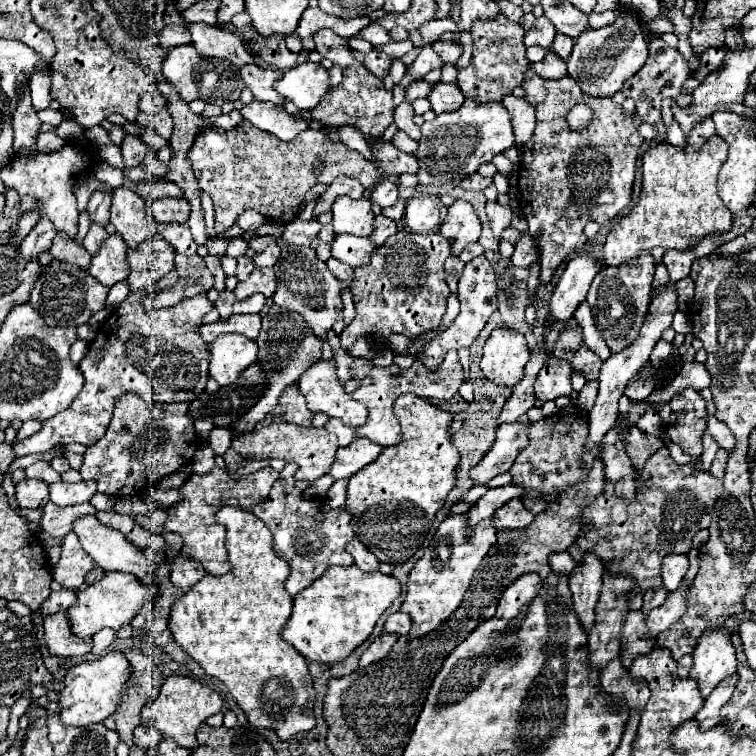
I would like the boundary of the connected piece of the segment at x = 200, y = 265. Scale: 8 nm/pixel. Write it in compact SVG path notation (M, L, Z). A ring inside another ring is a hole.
M176 254L176 268L180 272L178 284L172 286L168 292L160 292L154 300L148 300L146 308L168 308L182 300L184 296L206 294L214 286L212 274L198 254L196 256Z

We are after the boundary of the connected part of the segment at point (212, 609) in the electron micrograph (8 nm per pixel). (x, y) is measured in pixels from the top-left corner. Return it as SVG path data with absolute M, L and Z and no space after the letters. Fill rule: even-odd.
M224 506L218 510L216 520L226 526L226 550L232 570L226 576L208 574L192 590L188 590L174 604L168 628L176 644L190 658L194 658L208 676L214 676L228 686L252 726L274 730L280 740L290 740L292 736L308 732L316 726L314 714L310 714L316 692L312 688L308 662L280 636L280 628L284 628L292 614L292 596L284 588L290 566L274 552L272 532L250 510Z

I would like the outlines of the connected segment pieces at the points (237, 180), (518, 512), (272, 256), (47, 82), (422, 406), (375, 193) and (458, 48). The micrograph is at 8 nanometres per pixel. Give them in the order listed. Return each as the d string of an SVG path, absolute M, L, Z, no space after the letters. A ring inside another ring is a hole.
M244 120L244 122L240 122L240 124L238 124L238 126L234 126L234 128L232 128L232 130L226 130L226 132L224 132L224 130L206 130L206 132L201 132L198 135L198 138L195 138L194 144L190 148L190 152L188 152L188 160L190 160L190 164L192 164L192 170L194 170L194 174L196 174L196 178L198 178L198 182L200 182L200 188L202 188L202 190L204 190L204 192L208 192L208 194L210 194L210 196L212 196L212 200L214 200L214 210L216 210L216 222L214 222L214 228L216 228L216 230L218 230L218 228L230 228L230 226L232 226L232 224L234 224L234 220L236 220L236 218L238 218L238 216L240 216L240 214L242 214L242 212L244 212L244 210L256 210L256 212L260 212L260 214L262 214L262 216L266 216L266 218L270 218L270 220L274 220L274 222L276 222L276 220L280 220L280 224L288 224L288 222L292 222L292 220L294 220L294 218L296 218L296 214L298 214L298 208L300 208L300 204L302 204L302 198L304 198L304 194L306 194L306 192L308 192L308 190L310 190L310 188L312 188L312 186L314 186L314 184L316 184L316 180L320 180L320 182L324 182L324 184L330 184L330 182L332 182L332 180L334 180L334 178L336 178L338 176L342 176L342 175L352 176L352 178L356 178L356 180L358 180L358 182L360 182L360 184L362 184L362 186L364 186L364 188L372 188L372 186L376 186L376 184L378 184L378 182L380 182L380 180L382 180L382 174L380 174L380 172L378 172L378 170L376 170L376 168L374 168L374 166L372 166L372 164L370 164L370 162L368 162L368 160L364 160L364 158L362 158L362 156L360 156L360 154L358 154L358 152L356 152L356 150L352 150L352 148L348 148L348 146L345 146L343 144L334 144L334 142L332 142L332 140L328 140L328 136L326 136L326 134L324 134L324 132L322 132L322 130L318 130L318 132L314 132L314 130L306 130L306 132L302 132L302 134L300 134L300 136L298 136L298 138L296 138L296 140L292 140L292 142L282 142L282 140L278 140L278 138L276 138L276 136L272 136L272 134L268 134L268 132L264 132L264 130L258 130L258 128L256 128L256 126L252 126L252 124L250 124L250 122L248 122L248 120ZM320 156L324 156L323 159L325 159L325 161L326 161L326 166L324 166L324 170L322 170L322 174L320 174L320 176L318 176L318 178L316 178L316 176L314 176L314 164L316 164L316 160L318 160L318 158L320 158Z
M514 498L508 504L504 504L494 514L492 520L494 520L496 528L524 528L534 520L534 514L530 510L526 510L526 506L522 504L520 498Z
M272 242L272 244L268 244L268 248L264 252L256 254L252 258L252 262L256 268L266 268L266 266L274 266L278 262L278 258L280 258L280 246L276 242Z
M36 70L30 77L30 95L33 108L36 108L36 110L44 110L44 108L50 106L52 97L49 86L51 86L51 79L46 72Z
M402 394L394 402L394 412L402 424L402 442L396 446L388 446L376 464L364 468L348 482L346 494L346 510L352 514L352 530L360 538L360 542L380 560L392 566L404 564L426 540L426 534L434 522L434 514L444 506L448 492L456 486L456 468L458 468L458 452L450 440L448 428L452 422L452 414L444 412L424 398L416 394Z
M388 180L380 182L370 194L370 202L378 204L380 208L392 206L392 204L396 204L396 200L398 200L398 186L394 182L388 182Z
M454 38L454 40L438 40L438 42L432 44L432 48L436 48L438 54L440 54L440 58L442 58L446 64L450 64L450 66L456 64L456 60L460 58L460 54L462 54L462 50L464 50L458 38Z

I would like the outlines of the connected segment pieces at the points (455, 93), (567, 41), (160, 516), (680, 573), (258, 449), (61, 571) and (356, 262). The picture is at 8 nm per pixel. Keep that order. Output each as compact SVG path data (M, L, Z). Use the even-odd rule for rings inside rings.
M444 82L436 84L434 90L432 90L432 94L430 94L428 98L430 98L432 110L434 110L436 114L454 112L454 110L458 110L458 108L464 104L464 100L466 100L466 96L462 94L462 90L460 90L456 84L444 84Z
M558 34L558 36L554 38L554 44L550 46L550 50L556 52L562 60L568 60L568 56L570 56L570 52L572 52L572 46L574 46L574 40L572 40L572 38Z
M156 509L153 510L149 515L138 514L135 520L136 522L149 530L152 534L164 534L166 533L163 525L167 519L167 514L164 510Z
M672 554L672 556L664 558L662 580L664 580L668 592L672 592L680 586L686 572L688 572L688 556L686 554Z
M272 422L268 426L262 426L260 430L254 430L252 436L236 436L232 440L232 448L236 448L242 456L252 456L256 460L282 458L286 462L296 462L298 464L296 480L316 480L330 472L334 454L338 450L338 440L324 428L314 428L314 426L306 428L288 422Z
M70 532L64 538L62 544L62 556L58 560L58 564L52 570L52 576L56 582L60 582L64 588L78 592L80 586L84 584L86 574L94 568L94 560L88 556L88 552L84 552L78 536L74 532Z
M340 234L332 242L332 258L358 268L364 264L370 264L370 256L378 246L368 238L356 238L348 234Z

